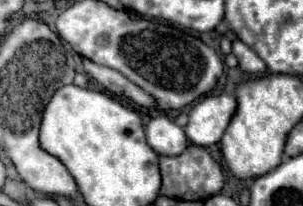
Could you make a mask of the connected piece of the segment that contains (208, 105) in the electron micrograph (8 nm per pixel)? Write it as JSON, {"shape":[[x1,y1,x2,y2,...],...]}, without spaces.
{"shape":[[209,95,193,105,189,111,189,123,185,125,185,135,191,143,207,147,221,139,223,131,227,129,237,101,233,95]]}

